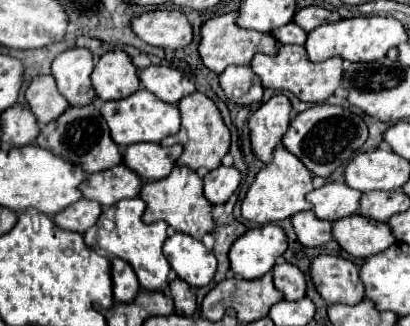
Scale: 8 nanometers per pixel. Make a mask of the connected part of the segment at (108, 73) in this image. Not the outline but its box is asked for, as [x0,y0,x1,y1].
[91,49,141,101]

